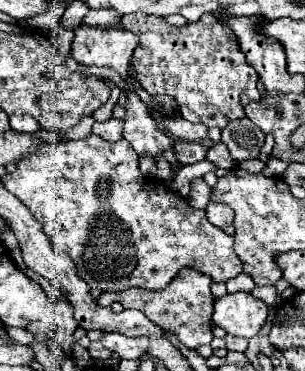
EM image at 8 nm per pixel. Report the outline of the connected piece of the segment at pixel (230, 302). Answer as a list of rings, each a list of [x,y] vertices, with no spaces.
[[[234,293],[214,301],[214,323],[234,337],[254,337],[266,323],[268,307],[250,293]]]

